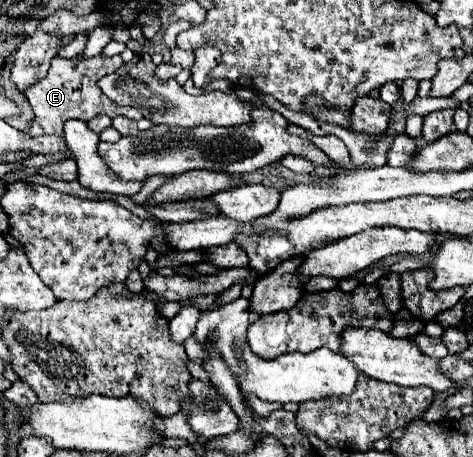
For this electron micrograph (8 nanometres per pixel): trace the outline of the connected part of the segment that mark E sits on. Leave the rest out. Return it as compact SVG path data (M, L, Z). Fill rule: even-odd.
M120 55L114 57L92 57L92 59L62 59L62 57L54 57L50 63L50 71L48 75L38 81L36 85L28 87L24 91L28 103L34 109L34 121L30 125L30 129L26 131L26 135L60 135L62 137L62 125L66 119L80 119L80 121L90 121L92 117L106 113L108 117L116 117L116 115L124 115L128 119L142 119L140 111L134 107L120 107L116 105L112 99L108 99L100 89L98 89L98 79L114 73L116 69L120 69L124 65L124 61L120 59Z

